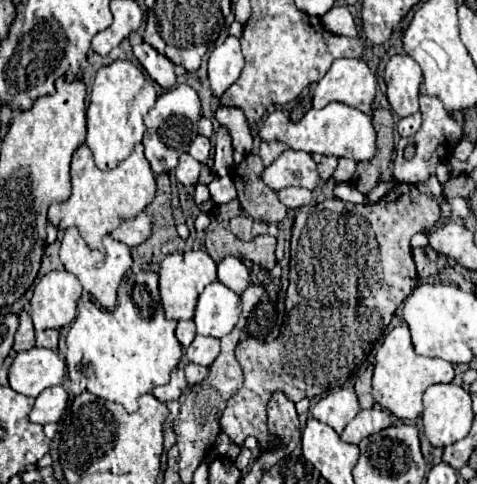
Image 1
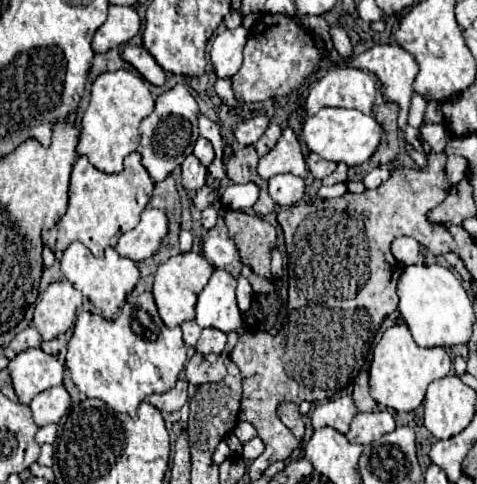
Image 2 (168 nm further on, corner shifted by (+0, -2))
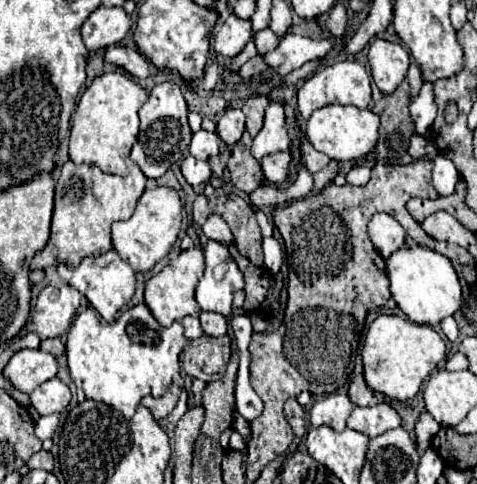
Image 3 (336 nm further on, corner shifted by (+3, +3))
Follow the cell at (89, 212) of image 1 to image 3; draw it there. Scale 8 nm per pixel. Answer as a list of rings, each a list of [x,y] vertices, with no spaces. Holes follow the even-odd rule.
[[[129,159],[129,175],[109,175],[101,173],[91,165],[75,165],[67,161],[61,169],[61,175],[55,185],[55,207],[51,221],[51,239],[37,257],[33,257],[31,271],[57,267],[65,263],[69,269],[77,267],[83,257],[101,255],[111,249],[111,223],[127,221],[133,215],[133,209],[147,187],[147,177],[143,171]]]

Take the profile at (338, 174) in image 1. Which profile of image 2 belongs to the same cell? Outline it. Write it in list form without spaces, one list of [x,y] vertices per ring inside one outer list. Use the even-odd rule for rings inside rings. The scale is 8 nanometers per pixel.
[[[340,162],[338,168],[336,168],[330,176],[326,176],[326,178],[322,180],[322,184],[332,186],[332,184],[336,184],[336,182],[346,182],[346,172],[348,172],[348,166],[346,166],[344,162]]]

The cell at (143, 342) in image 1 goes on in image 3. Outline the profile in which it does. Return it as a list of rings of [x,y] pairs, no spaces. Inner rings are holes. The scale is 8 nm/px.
[[[145,303],[127,309],[127,313],[121,313],[113,323],[103,321],[93,307],[87,307],[83,313],[77,315],[75,323],[69,329],[67,363],[69,363],[69,373],[71,373],[73,383],[79,389],[83,389],[87,399],[101,401],[101,403],[121,411],[129,419],[129,417],[133,417],[137,405],[141,403],[141,399],[145,395],[163,397],[167,393],[167,389],[173,381],[173,375],[179,373],[179,355],[185,345],[187,345],[187,339],[183,335],[183,325],[173,323],[169,329],[161,327]]]

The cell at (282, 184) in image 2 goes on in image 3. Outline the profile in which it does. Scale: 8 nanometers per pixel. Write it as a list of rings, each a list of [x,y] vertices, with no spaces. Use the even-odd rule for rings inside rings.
[[[277,151],[277,153],[271,153],[271,155],[265,155],[259,163],[261,163],[261,169],[267,177],[269,183],[281,183],[287,179],[287,173],[289,173],[289,153],[287,151]]]

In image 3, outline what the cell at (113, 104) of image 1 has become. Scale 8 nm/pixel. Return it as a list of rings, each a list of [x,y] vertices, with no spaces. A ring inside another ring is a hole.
[[[109,71],[101,77],[95,77],[93,83],[83,91],[77,109],[73,113],[71,125],[71,143],[69,157],[73,163],[95,165],[103,173],[115,173],[125,177],[127,165],[125,159],[131,153],[133,143],[139,133],[139,115],[137,111],[147,101],[145,89],[135,83],[125,71]]]

